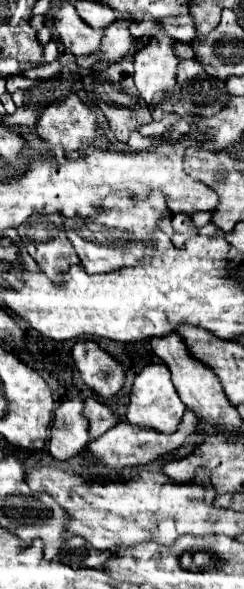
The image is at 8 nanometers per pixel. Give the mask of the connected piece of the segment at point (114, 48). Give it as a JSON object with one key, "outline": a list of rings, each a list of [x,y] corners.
{"outline":[[[124,18],[124,20],[116,20],[114,24],[110,24],[106,28],[104,40],[102,40],[100,60],[114,62],[114,60],[120,60],[128,52],[140,50],[140,38],[134,38],[130,34],[132,24],[134,24],[132,18]]]}

